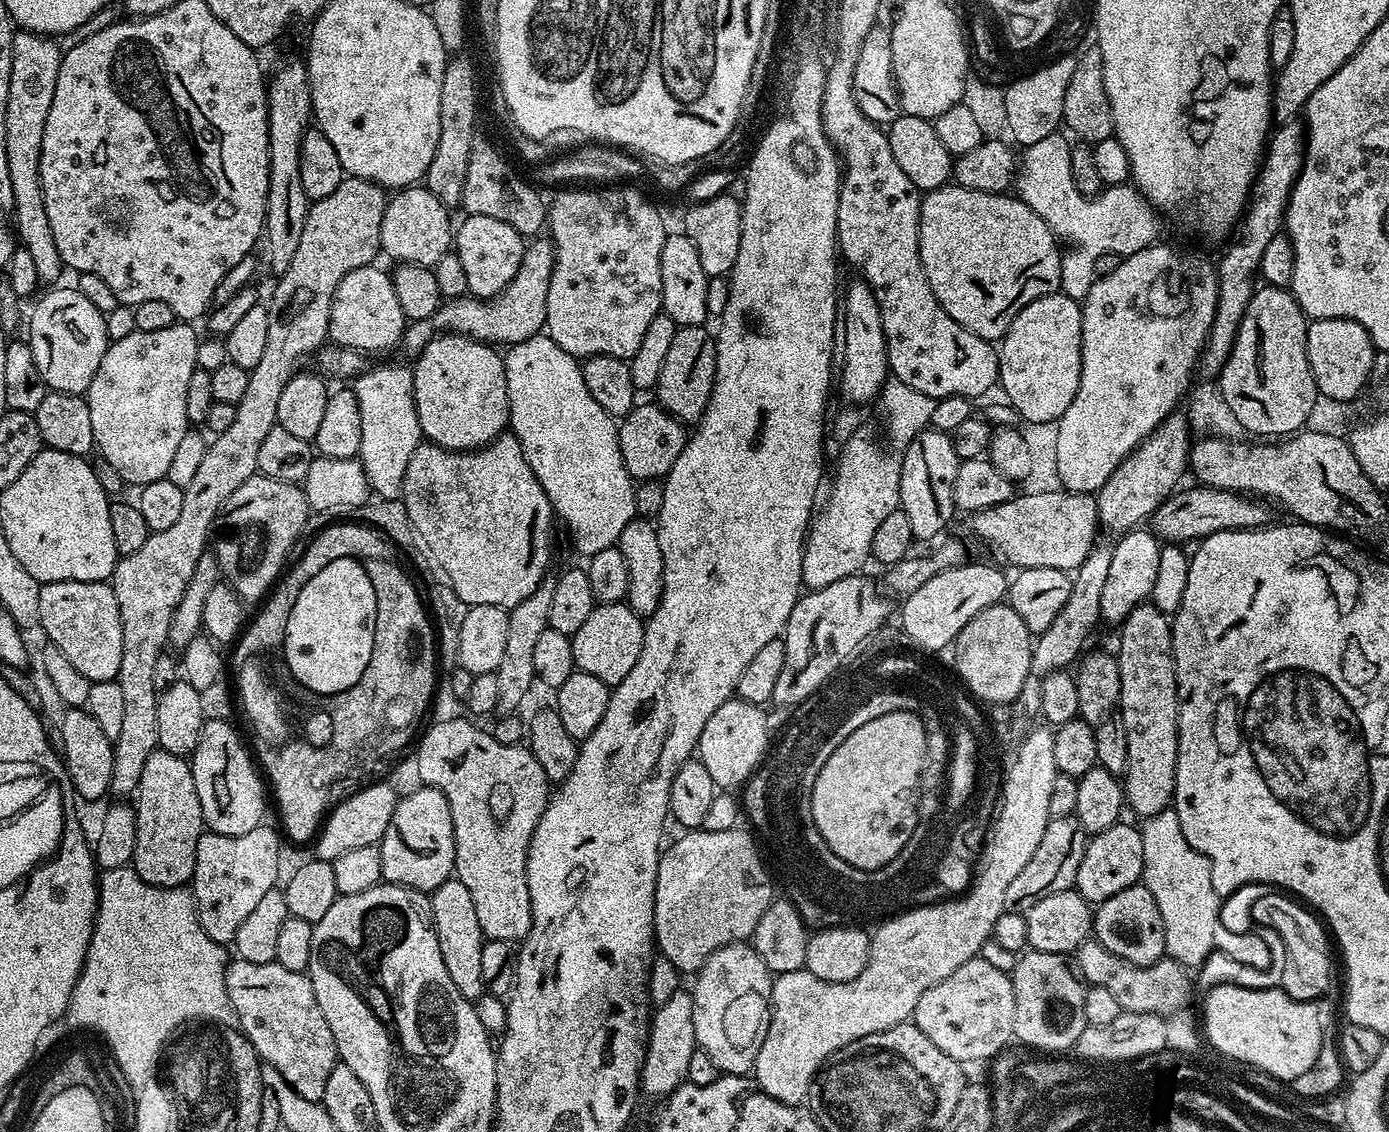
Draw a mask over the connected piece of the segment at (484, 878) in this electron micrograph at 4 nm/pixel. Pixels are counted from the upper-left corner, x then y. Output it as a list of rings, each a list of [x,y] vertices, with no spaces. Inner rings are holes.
[[[440,720],[422,737],[416,748],[416,772],[420,775],[419,783],[436,788],[450,806],[456,843],[454,876],[470,890],[470,898],[474,898],[478,926],[482,926],[489,940],[519,942],[528,935],[532,925],[526,862],[530,838],[550,799],[550,781],[528,746],[498,742],[491,731],[484,729],[483,732],[468,720]]]

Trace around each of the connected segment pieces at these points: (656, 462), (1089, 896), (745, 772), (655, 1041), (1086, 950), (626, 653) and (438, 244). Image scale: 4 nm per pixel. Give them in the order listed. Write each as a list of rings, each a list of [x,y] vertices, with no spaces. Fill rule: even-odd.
[[[637,403],[618,424],[622,462],[636,482],[660,480],[667,476],[674,462],[678,462],[678,454],[682,454],[686,439],[685,425],[660,407],[659,403],[651,403]]]
[[[1118,822],[1106,830],[1095,833],[1085,843],[1082,866],[1078,866],[1078,878],[1074,885],[1076,891],[1095,906],[1106,898],[1129,888],[1131,884],[1141,883],[1144,874],[1142,862],[1142,838],[1137,825]]]
[[[733,698],[722,702],[714,714],[710,714],[710,719],[706,722],[706,727],[702,730],[702,738],[698,745],[698,759],[702,766],[706,766],[710,778],[714,778],[717,789],[736,790],[747,784],[755,774],[758,767],[765,761],[765,757],[770,752],[770,738],[768,742],[768,716],[765,709],[759,704],[751,704],[739,698]]]
[[[681,988],[660,1004],[653,1013],[649,1025],[648,1050],[641,1068],[641,1091],[647,1096],[667,1097],[687,1079],[690,1059],[698,1046],[693,1018],[693,993]]]
[[[1089,938],[1076,949],[1074,964],[1089,985],[1102,986],[1109,994],[1114,994],[1118,1006],[1125,1012],[1168,1011],[1168,1008],[1190,1002],[1192,984],[1188,981],[1189,969],[1171,958],[1161,958],[1152,964],[1131,964],[1118,958],[1118,954],[1110,954],[1110,950],[1094,938]]]
[[[627,603],[601,604],[593,607],[590,618],[582,622],[582,626],[570,637],[574,662],[579,671],[594,674],[604,684],[615,686],[634,670],[634,662],[638,662],[638,654],[642,654],[645,621],[634,614]]]
[[[409,186],[393,191],[387,197],[386,214],[382,214],[382,234],[380,235],[380,251],[386,257],[393,256],[396,262],[419,264],[422,268],[431,268],[442,258],[442,254],[450,251],[454,244],[454,220],[448,217],[450,208],[425,186]]]

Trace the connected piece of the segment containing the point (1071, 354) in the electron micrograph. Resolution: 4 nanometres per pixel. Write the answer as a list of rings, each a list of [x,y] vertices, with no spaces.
[[[1055,292],[1049,296],[1038,298],[1034,302],[1030,302],[1030,306],[1026,306],[1014,318],[1014,322],[1010,326],[1010,330],[1004,335],[1003,340],[998,344],[998,355],[1000,358],[1000,375],[998,377],[999,387],[1004,387],[1007,403],[1011,404],[1016,410],[1016,415],[1021,421],[1029,420],[1032,424],[1048,424],[1060,419],[1062,414],[1066,414],[1066,406],[1070,406],[1070,402],[1074,402],[1074,394],[1078,394],[1078,382],[1080,381],[1080,371],[1082,370],[1082,362],[1080,361],[1080,351],[1082,350],[1082,314],[1080,313],[1081,305],[1077,301],[1071,300],[1063,292]]]

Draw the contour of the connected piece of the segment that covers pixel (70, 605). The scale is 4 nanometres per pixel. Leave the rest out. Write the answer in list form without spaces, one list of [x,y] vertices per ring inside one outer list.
[[[99,580],[98,582],[50,582],[40,585],[38,594],[38,614],[40,615],[40,628],[45,632],[47,643],[58,646],[66,658],[93,684],[115,680],[119,677],[122,666],[122,618],[118,610],[118,598],[114,598],[111,583]]]

